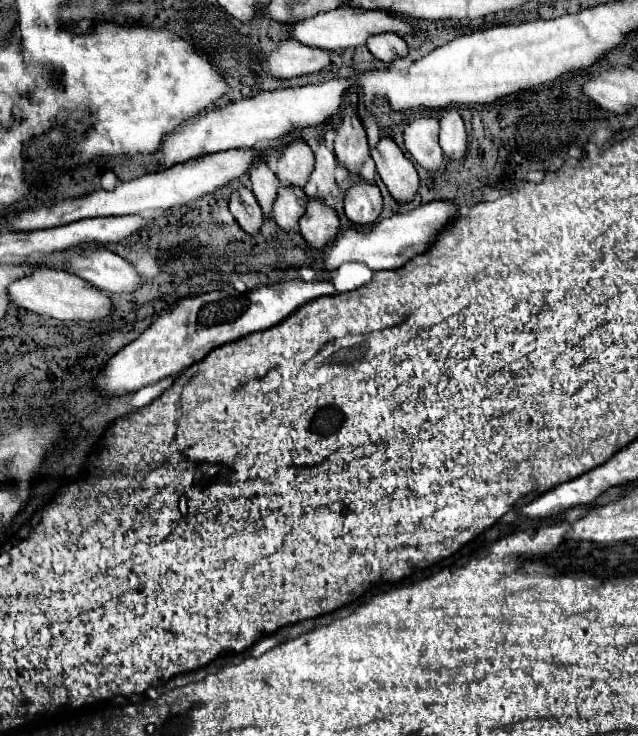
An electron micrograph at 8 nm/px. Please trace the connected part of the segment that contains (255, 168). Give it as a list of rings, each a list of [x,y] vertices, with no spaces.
[[[265,160],[253,164],[249,170],[249,176],[251,176],[251,190],[257,198],[257,202],[261,204],[263,214],[271,216],[273,198],[277,198],[277,186],[279,186],[277,176],[271,172],[271,168],[267,166]]]

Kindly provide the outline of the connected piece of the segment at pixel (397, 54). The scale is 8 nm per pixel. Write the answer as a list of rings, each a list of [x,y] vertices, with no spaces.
[[[383,32],[383,34],[373,34],[367,38],[367,48],[377,60],[383,62],[393,62],[397,58],[403,58],[407,54],[407,44],[401,36],[393,32]]]

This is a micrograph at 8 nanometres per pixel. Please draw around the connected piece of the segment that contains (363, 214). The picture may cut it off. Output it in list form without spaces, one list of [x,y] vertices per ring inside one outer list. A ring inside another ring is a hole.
[[[355,182],[345,194],[345,214],[353,224],[373,224],[381,214],[381,192],[377,184]]]

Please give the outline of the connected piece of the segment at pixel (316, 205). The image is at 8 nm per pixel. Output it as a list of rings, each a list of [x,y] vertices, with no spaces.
[[[313,198],[305,206],[305,214],[299,220],[299,228],[307,244],[321,250],[325,242],[329,242],[329,238],[335,238],[339,230],[339,216],[323,200]]]

